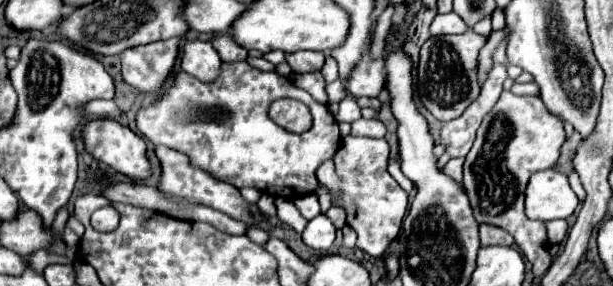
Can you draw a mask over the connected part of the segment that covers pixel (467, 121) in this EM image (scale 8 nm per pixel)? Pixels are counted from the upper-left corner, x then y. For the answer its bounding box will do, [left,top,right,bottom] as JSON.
[441,63,507,157]

